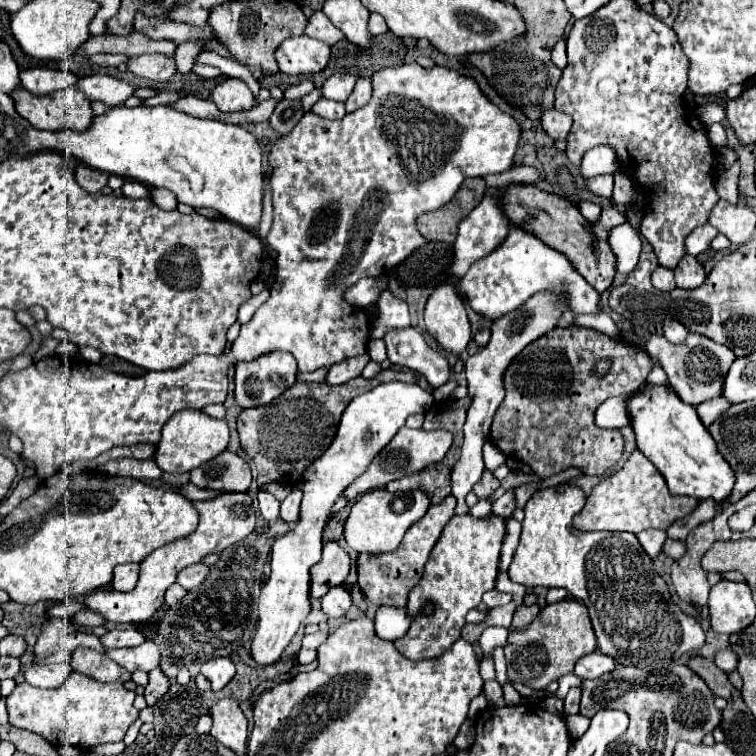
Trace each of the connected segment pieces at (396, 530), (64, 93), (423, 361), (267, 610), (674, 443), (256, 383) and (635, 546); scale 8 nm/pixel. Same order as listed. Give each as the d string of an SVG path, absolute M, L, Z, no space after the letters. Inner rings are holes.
M375 490L363 494L349 512L349 518L345 520L345 542L355 552L367 552L367 554L381 554L381 552L393 552L399 544L409 526L423 518L423 514L429 508L429 498L425 494L419 494L419 490L413 492L387 492L387 490Z
M21 84L11 92L11 98L15 100L15 110L25 118L29 120L35 128L39 130L49 130L49 128L69 128L69 130L77 130L77 132L83 132L91 118L93 118L93 112L89 108L89 100L85 98L85 94L77 88L77 86L71 86L71 88L65 88L65 90L57 90L53 94L45 94L45 96L35 96L31 92L27 92Z
M413 326L387 330L383 342L387 346L387 354L393 364L421 372L433 388L439 388L449 380L451 372L449 372L447 358L431 350L423 334Z
M379 384L373 390L353 398L341 414L335 438L321 458L311 462L301 478L301 514L293 530L283 534L273 544L271 576L265 582L259 596L259 624L251 646L251 656L259 666L275 664L283 650L293 640L299 626L311 612L309 598L309 568L321 560L321 536L331 520L331 510L343 490L359 478L371 460L391 442L401 426L405 426L407 416L425 412L433 404L433 396L421 390L417 384Z
M645 384L625 400L625 408L635 432L637 448L663 474L671 494L687 494L699 500L713 498L715 502L723 502L727 498L733 490L735 474L719 454L715 440L703 426L695 408L683 404L671 386Z
M287 352L263 354L255 362L239 362L235 368L235 400L241 408L269 404L295 384L295 376L297 364Z
M559 484L537 490L525 504L523 532L509 566L509 578L525 588L565 588L575 600L585 602L593 630L597 636L597 650L611 656L621 666L637 666L643 670L661 670L677 662L685 654L697 652L705 644L705 632L697 618L687 616L669 596L665 580L655 572L653 560L641 548L631 532L579 532L571 520L583 508L585 494L577 486Z

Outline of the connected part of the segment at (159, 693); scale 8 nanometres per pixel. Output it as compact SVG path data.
M161 668L159 670L153 670L149 674L149 684L147 684L145 694L143 694L145 700L147 700L147 706L155 706L167 694L169 688L171 688L171 682L169 682L167 674L163 674Z

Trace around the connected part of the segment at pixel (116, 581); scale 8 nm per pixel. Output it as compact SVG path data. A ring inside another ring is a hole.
M119 564L113 570L111 588L117 592L129 592L135 588L139 578L139 564Z

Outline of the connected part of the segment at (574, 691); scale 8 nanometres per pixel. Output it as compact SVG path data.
M571 688L565 696L565 716L577 714L579 712L579 698L581 698L581 690L579 688Z

